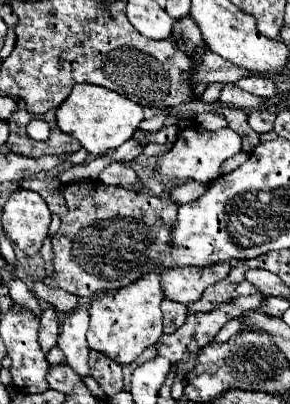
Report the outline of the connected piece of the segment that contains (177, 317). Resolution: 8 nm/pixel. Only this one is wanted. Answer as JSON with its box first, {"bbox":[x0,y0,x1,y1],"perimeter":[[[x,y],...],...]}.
{"bbox":[161,298,187,334],"perimeter":[[[165,298],[161,302],[161,310],[163,310],[163,330],[165,330],[165,334],[171,334],[185,324],[185,318],[187,318],[187,306],[185,304]]]}

